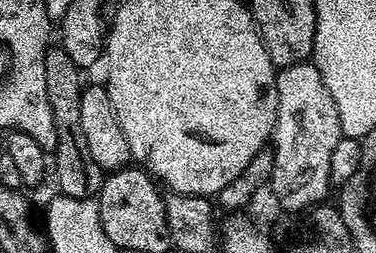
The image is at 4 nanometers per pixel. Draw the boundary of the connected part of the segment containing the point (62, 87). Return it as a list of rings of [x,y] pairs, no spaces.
[[[50,47],[45,55],[47,66],[47,99],[51,101],[51,118],[55,118],[55,138],[57,147],[52,149],[51,164],[57,167],[57,184],[60,195],[71,198],[94,199],[100,193],[103,173],[101,167],[91,158],[91,150],[87,150],[87,138],[83,138],[83,125],[79,119],[79,102],[83,87],[83,69],[75,66],[71,58],[67,58],[64,48]]]

